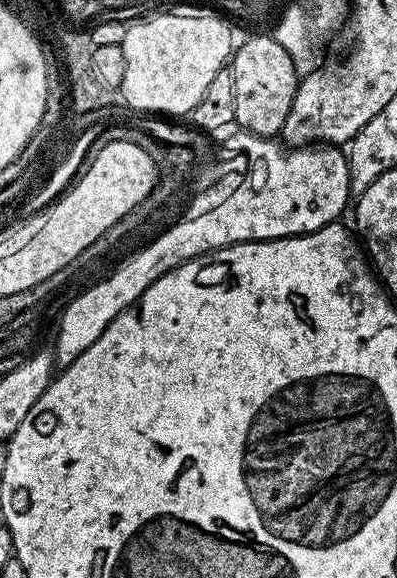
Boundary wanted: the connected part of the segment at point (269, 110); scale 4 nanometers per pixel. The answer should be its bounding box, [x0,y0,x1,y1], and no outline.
[229,36,301,139]

